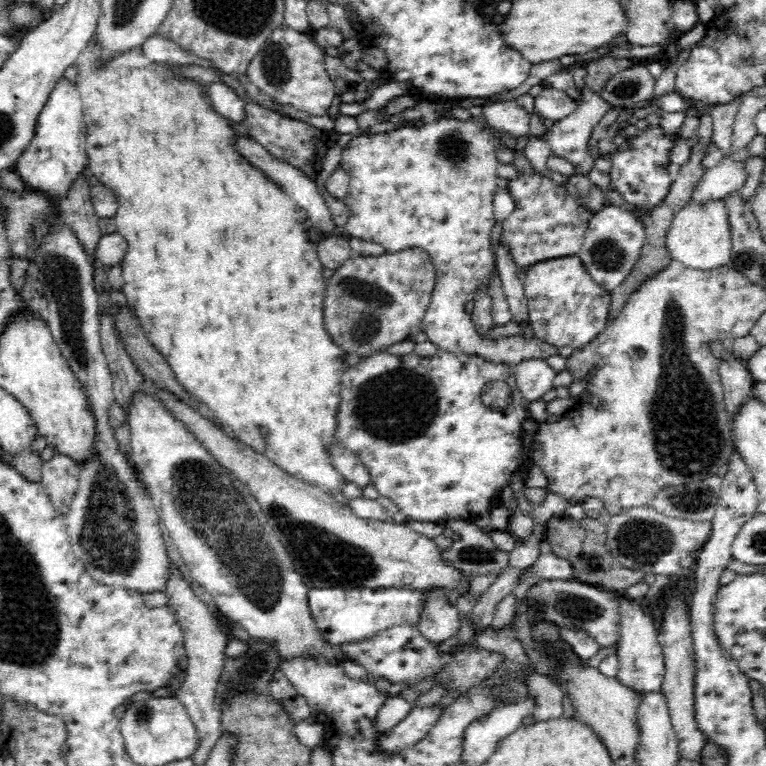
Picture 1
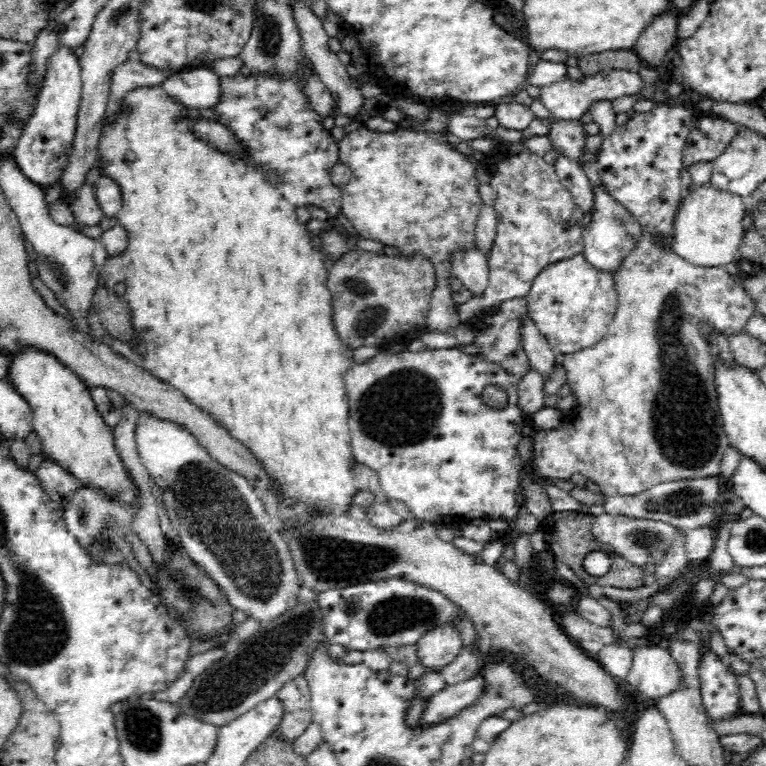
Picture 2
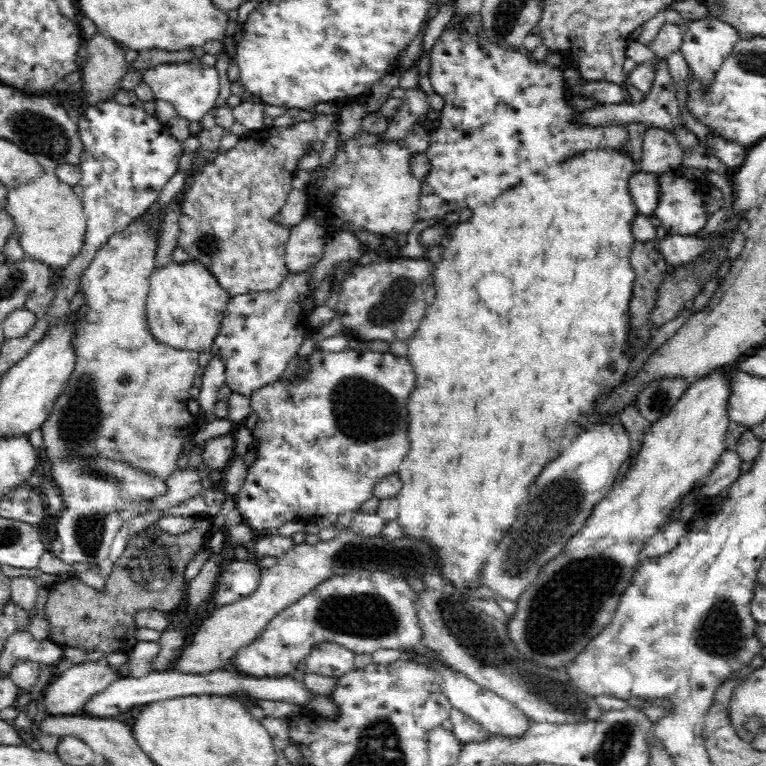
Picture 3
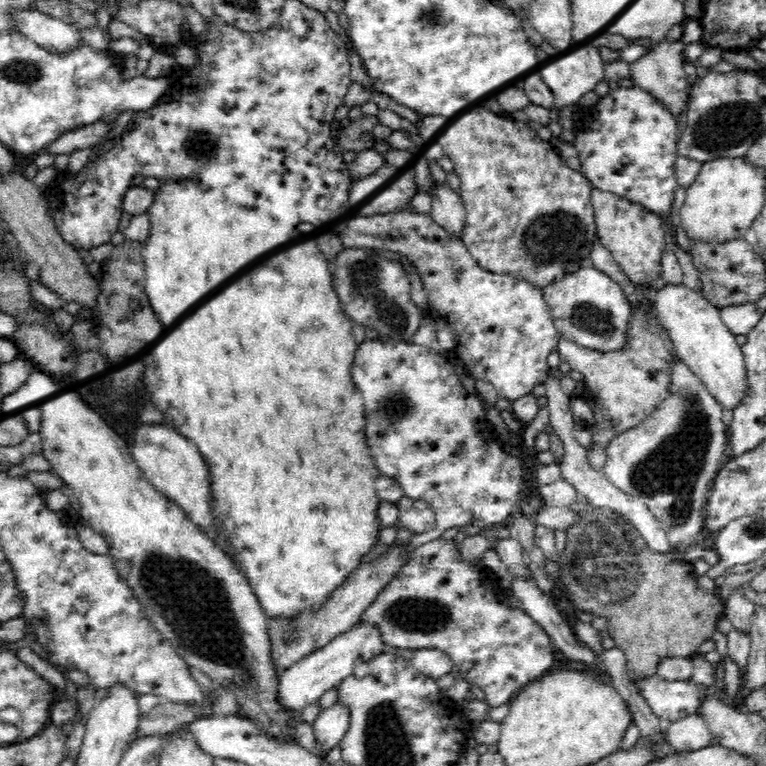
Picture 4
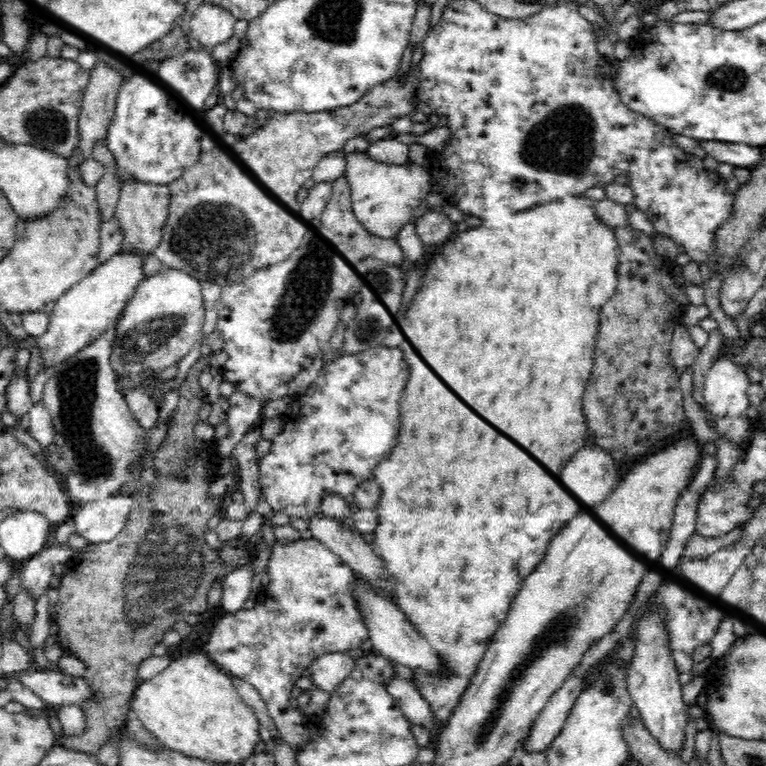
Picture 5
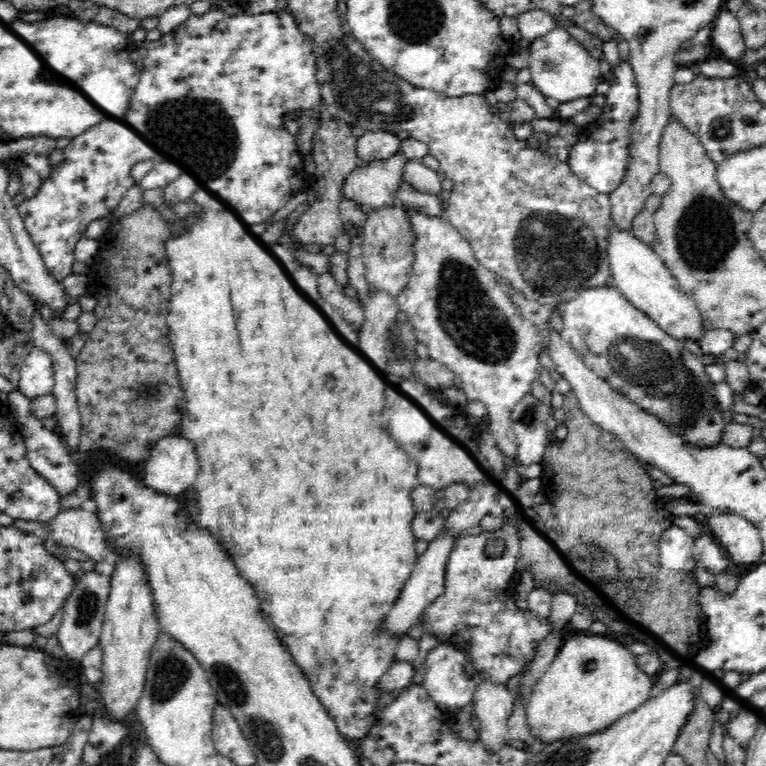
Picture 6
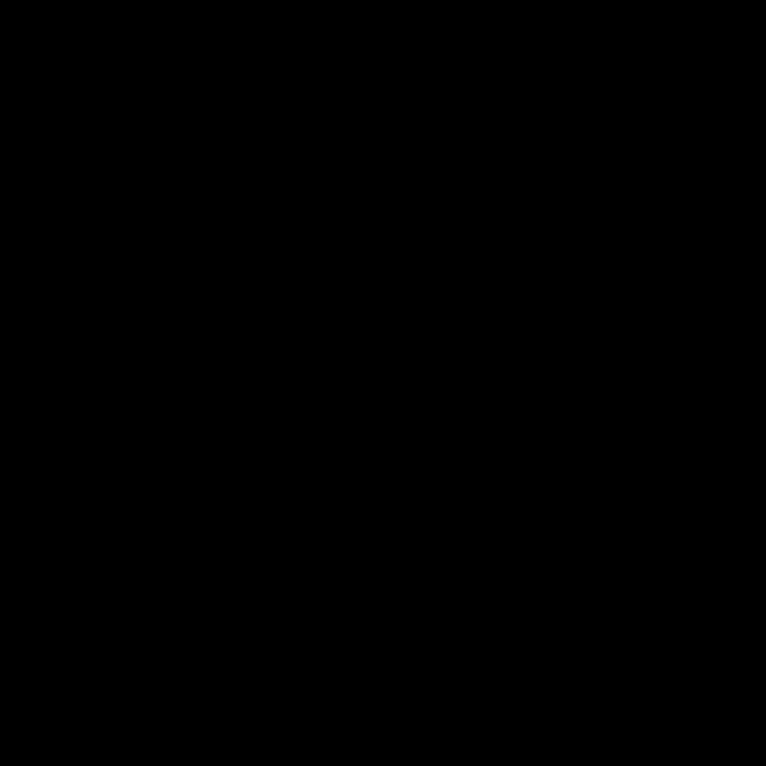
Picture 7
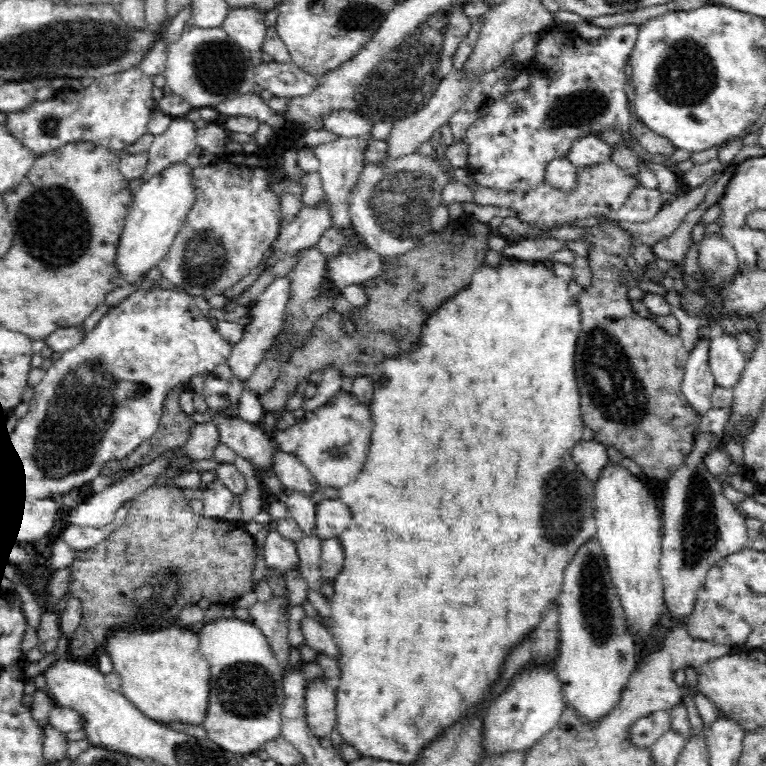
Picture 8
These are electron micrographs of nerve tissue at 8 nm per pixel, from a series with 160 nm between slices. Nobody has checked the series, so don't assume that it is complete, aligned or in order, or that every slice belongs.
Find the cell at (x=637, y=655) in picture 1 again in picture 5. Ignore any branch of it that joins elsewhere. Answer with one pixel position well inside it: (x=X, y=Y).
(x=18, y=741)

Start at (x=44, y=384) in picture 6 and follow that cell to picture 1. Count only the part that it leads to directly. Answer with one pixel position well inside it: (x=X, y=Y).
(x=10, y=422)

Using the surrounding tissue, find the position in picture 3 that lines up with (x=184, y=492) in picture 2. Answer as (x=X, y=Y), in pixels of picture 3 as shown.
(x=581, y=492)

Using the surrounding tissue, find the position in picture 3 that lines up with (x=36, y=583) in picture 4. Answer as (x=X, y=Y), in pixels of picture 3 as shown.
(x=724, y=590)

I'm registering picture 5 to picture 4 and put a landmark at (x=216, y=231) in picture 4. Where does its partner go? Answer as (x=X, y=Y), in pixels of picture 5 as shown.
(x=553, y=224)

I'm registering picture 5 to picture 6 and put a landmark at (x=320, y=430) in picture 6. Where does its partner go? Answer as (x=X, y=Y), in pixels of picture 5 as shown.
(x=461, y=433)

